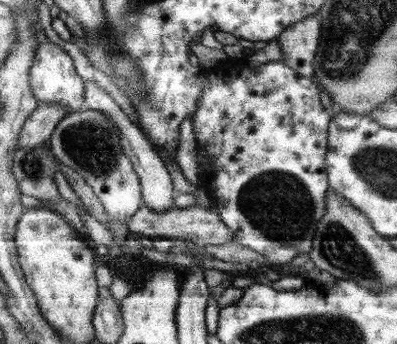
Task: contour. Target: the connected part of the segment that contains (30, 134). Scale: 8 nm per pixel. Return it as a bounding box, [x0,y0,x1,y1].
[20,103,66,149]

